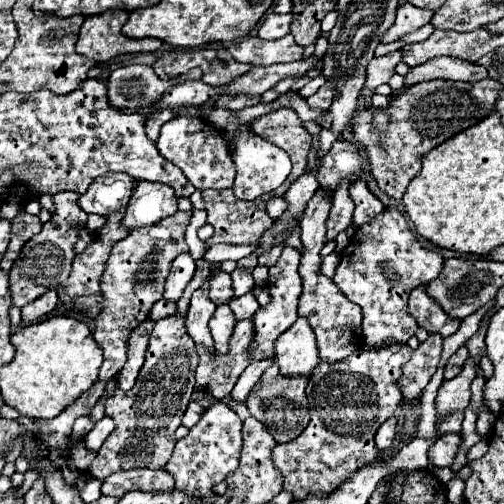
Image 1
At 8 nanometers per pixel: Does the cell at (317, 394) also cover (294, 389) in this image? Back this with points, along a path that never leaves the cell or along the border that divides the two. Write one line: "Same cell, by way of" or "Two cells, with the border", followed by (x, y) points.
Two cells, with the border (277, 444), (288, 443), (288, 441), (296, 439), (310, 422), (309, 405), (305, 392), (309, 376)

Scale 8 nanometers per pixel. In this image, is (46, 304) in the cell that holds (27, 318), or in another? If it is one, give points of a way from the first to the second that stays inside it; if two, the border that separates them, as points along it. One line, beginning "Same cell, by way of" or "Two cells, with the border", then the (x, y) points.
Same cell, by way of (36, 312)

